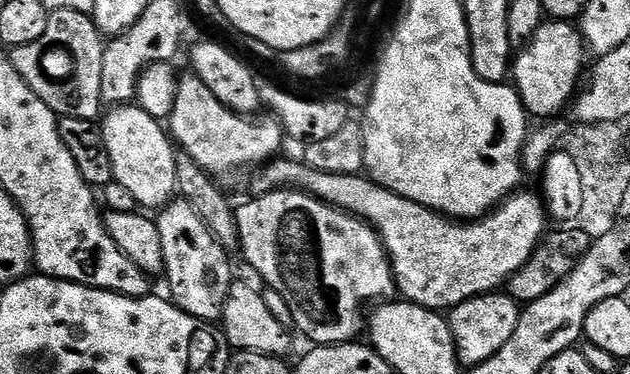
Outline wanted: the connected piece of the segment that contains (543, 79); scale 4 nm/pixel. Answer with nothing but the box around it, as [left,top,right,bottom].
[511,20,587,120]

